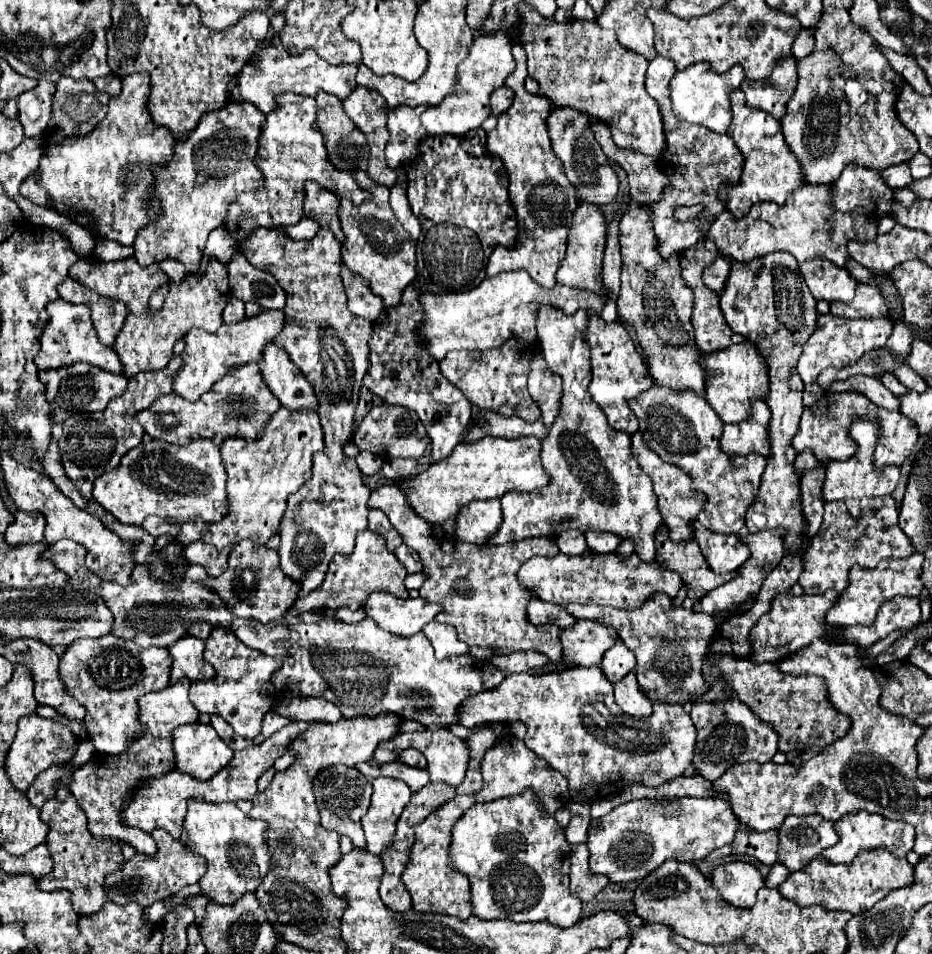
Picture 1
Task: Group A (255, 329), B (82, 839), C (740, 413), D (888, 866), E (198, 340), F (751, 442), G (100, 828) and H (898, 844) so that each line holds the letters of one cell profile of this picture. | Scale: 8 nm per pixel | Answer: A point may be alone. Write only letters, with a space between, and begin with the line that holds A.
A E
B
C
D
F
G
H

